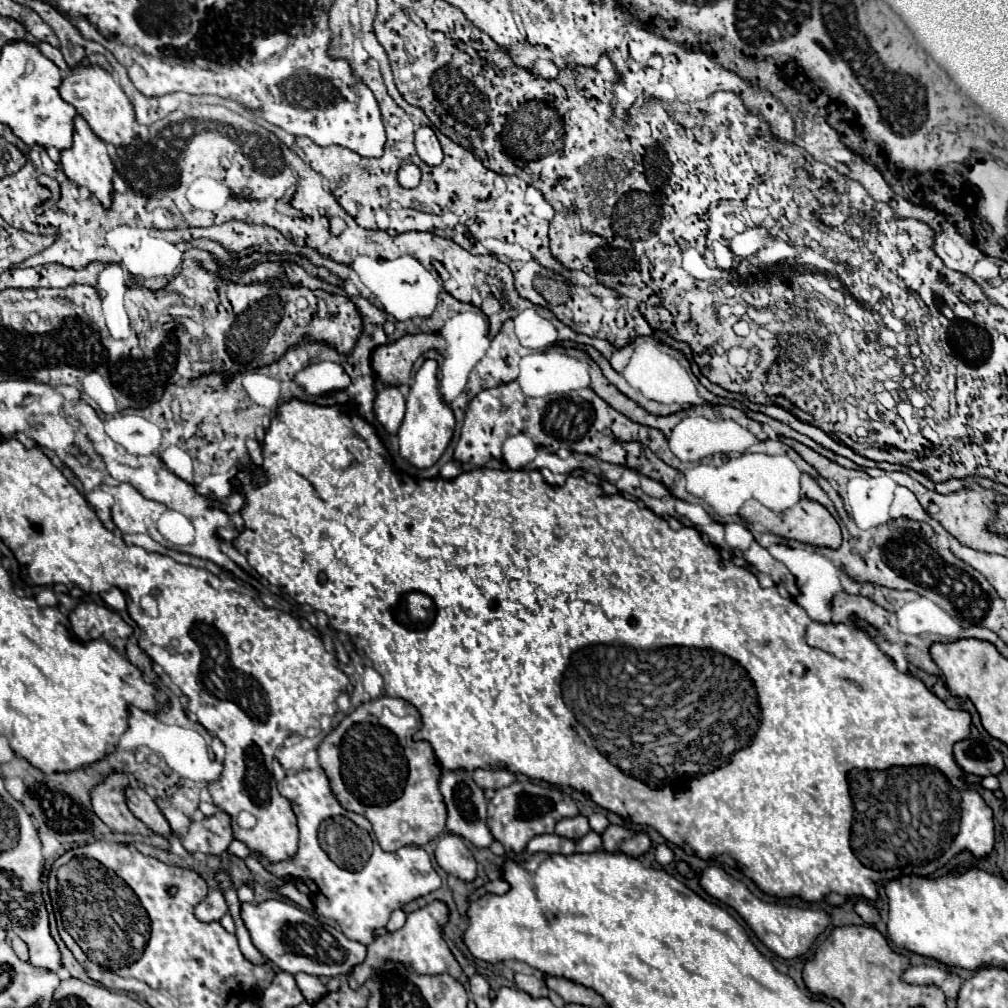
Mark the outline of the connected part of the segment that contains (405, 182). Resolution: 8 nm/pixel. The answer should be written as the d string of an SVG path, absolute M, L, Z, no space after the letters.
M405 163L405 165L397 171L397 179L399 179L401 187L411 189L411 187L417 187L417 185L419 185L419 181L421 181L421 173L419 173L417 165L413 165L413 163Z

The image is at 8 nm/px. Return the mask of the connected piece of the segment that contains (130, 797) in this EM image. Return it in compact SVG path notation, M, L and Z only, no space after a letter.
M127 789L127 803L129 809L137 819L141 819L153 833L161 837L169 837L171 829L163 813L159 811L157 803L143 791L143 789Z

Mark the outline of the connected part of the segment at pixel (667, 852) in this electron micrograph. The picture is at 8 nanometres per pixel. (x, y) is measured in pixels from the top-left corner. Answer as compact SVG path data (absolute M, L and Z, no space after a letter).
M663 843L663 845L657 845L657 849L655 849L655 859L657 859L659 865L667 865L667 863L673 861L673 851L671 851L665 843Z

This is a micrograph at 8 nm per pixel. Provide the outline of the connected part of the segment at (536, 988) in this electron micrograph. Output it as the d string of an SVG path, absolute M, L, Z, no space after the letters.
M515 973L515 983L517 983L517 989L529 993L531 997L545 997L547 991L545 991L545 983L539 975L523 975L523 973Z

